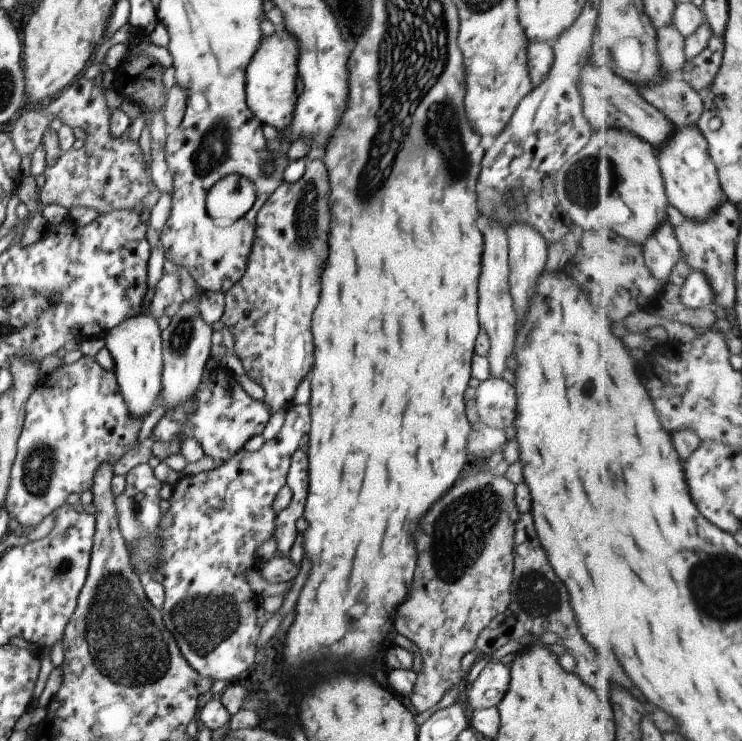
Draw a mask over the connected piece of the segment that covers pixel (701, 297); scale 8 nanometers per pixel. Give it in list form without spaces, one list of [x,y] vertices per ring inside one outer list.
[[[696,269],[690,272],[680,288],[681,303],[694,309],[713,308],[719,297],[709,276],[703,270]]]

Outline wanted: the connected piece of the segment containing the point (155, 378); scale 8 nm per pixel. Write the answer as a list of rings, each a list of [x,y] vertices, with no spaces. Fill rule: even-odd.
[[[149,313],[127,318],[111,328],[104,340],[114,359],[113,371],[129,413],[144,418],[155,409],[162,388],[163,344],[156,318]]]

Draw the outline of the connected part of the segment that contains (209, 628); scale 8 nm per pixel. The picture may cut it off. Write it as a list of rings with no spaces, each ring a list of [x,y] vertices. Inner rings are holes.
[[[292,405],[287,409],[285,422],[282,425],[277,436],[269,441],[266,441],[260,450],[249,452],[242,449],[239,453],[231,456],[226,462],[222,462],[217,468],[196,475],[183,475],[178,479],[174,486],[172,486],[172,494],[168,502],[170,508],[167,512],[162,514],[159,520],[159,530],[162,531],[161,551],[159,552],[159,559],[155,560],[157,567],[158,581],[162,583],[165,590],[165,599],[161,608],[163,614],[164,624],[171,632],[176,644],[181,650],[182,656],[186,662],[203,678],[212,678],[213,680],[226,680],[229,682],[236,681],[248,674],[254,663],[254,656],[258,652],[258,638],[260,638],[261,626],[258,625],[258,612],[261,613],[261,598],[257,595],[250,584],[246,581],[246,573],[250,569],[255,569],[255,561],[258,559],[256,556],[256,548],[260,544],[264,544],[266,540],[274,537],[276,528],[277,514],[273,511],[273,502],[280,489],[287,484],[287,474],[290,468],[292,455],[299,449],[303,439],[309,434],[311,429],[311,410],[308,405]]]

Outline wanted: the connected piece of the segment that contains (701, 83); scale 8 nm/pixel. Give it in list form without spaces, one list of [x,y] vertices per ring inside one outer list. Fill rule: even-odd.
[[[715,34],[708,48],[700,56],[687,61],[682,70],[682,78],[685,78],[698,92],[706,92],[714,84],[722,68],[724,52],[726,52],[726,44]]]

